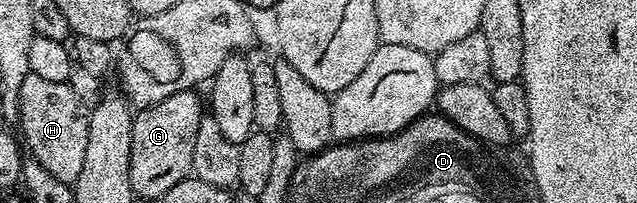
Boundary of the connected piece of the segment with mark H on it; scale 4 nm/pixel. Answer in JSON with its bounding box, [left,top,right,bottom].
[16,72,88,186]

